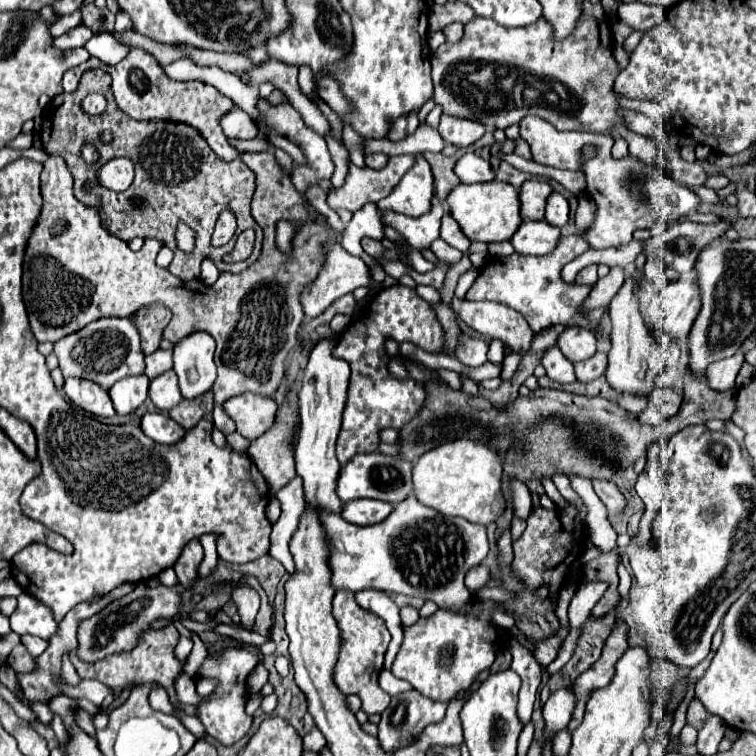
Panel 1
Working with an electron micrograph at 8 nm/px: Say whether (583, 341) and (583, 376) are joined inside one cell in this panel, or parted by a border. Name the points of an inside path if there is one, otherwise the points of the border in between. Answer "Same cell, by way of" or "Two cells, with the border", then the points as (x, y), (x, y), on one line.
Two cells, with the border (573, 363), (582, 360), (588, 360), (588, 358), (594, 356), (594, 354), (597, 351)

